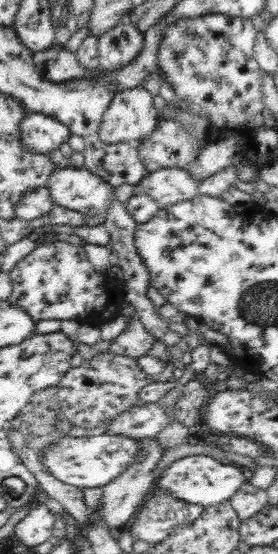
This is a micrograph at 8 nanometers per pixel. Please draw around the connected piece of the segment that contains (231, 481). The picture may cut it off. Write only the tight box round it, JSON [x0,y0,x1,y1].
[155,456,248,507]

